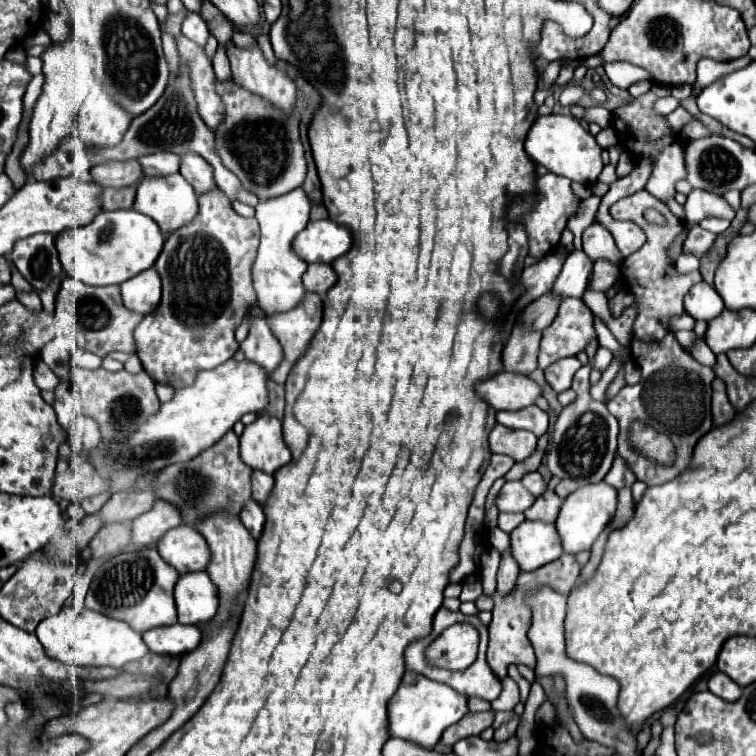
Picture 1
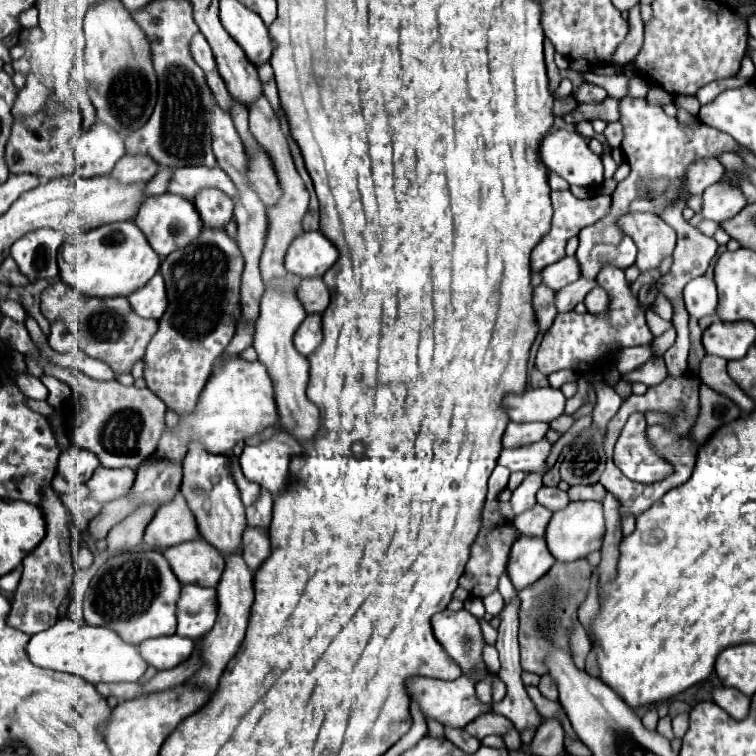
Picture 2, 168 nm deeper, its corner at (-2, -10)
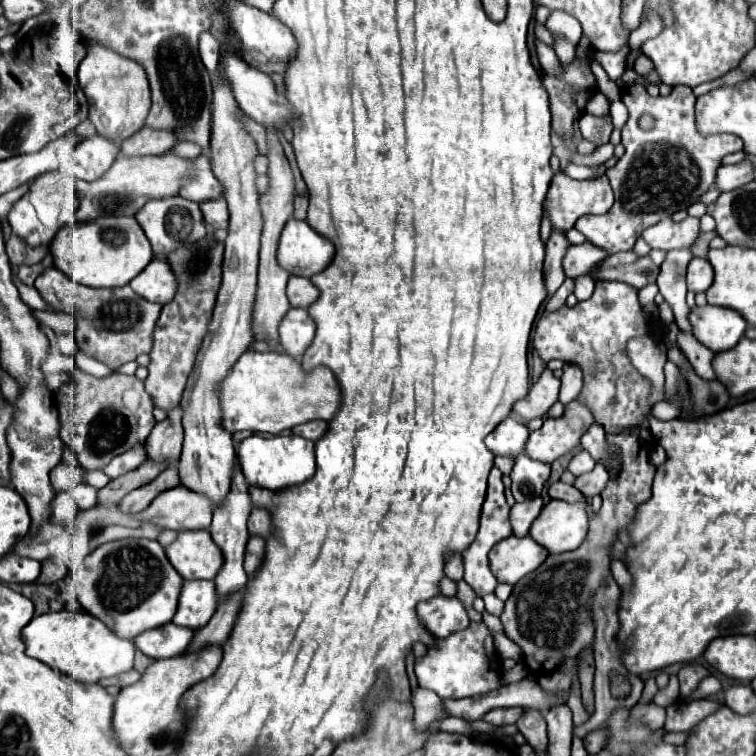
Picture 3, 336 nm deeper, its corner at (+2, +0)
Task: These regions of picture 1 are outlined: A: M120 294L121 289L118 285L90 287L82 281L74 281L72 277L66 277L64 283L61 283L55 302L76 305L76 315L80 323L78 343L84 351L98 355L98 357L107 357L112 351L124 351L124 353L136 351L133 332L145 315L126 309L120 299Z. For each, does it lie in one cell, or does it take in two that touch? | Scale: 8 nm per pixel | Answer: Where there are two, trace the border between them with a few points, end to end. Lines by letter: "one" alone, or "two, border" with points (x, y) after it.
A: one

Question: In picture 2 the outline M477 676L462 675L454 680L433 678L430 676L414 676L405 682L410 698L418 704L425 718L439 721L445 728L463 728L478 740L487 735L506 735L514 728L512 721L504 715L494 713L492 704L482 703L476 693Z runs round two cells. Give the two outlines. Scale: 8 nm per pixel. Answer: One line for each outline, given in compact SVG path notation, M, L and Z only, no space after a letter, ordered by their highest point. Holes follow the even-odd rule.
M462 675L454 680L414 676L405 682L410 698L418 704L425 718L439 721L445 728L464 728L472 720L485 713L493 712L492 704L482 703L476 693L477 676Z
M494 712L485 713L468 723L463 729L472 737L478 740L484 739L487 735L506 735L510 729L514 728L512 721L504 715Z

